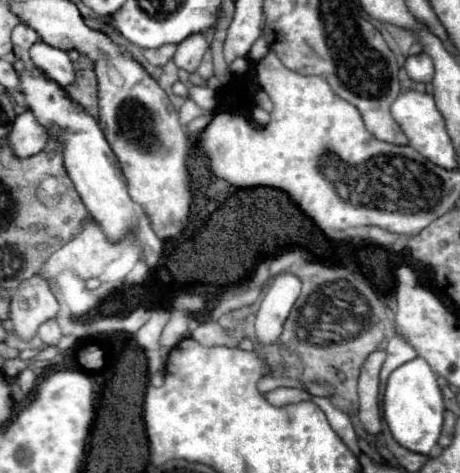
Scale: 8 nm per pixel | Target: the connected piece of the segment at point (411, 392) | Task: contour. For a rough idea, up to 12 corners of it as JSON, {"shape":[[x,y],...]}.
{"shape":[[423,358],[389,376],[383,416],[407,450],[429,454],[443,394]]}

